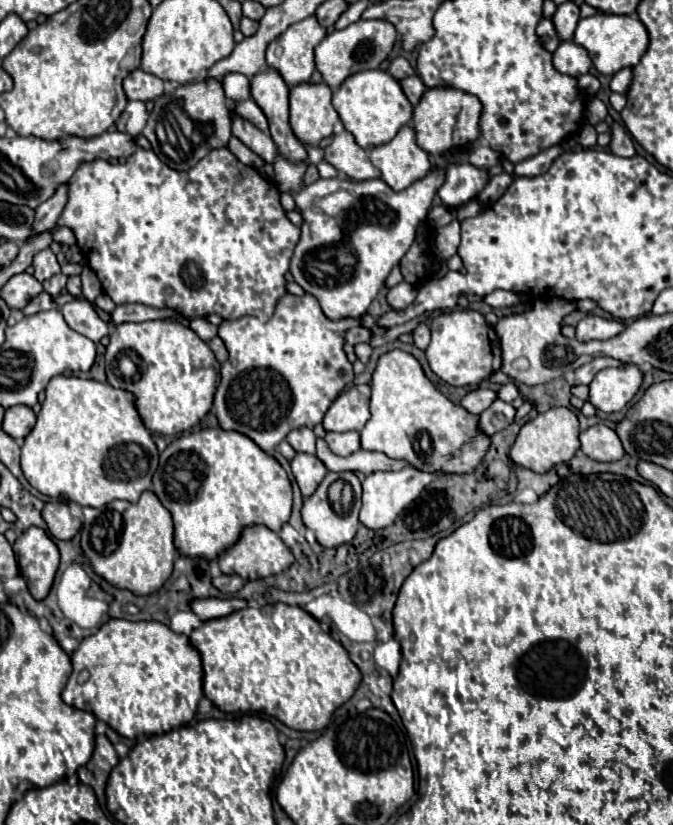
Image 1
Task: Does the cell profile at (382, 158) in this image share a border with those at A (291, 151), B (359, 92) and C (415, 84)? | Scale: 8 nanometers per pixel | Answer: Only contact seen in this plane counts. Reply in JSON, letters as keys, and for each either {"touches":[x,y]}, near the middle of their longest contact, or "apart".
{"A":"apart","B":{"touches":[391,140]},"C":"apart"}

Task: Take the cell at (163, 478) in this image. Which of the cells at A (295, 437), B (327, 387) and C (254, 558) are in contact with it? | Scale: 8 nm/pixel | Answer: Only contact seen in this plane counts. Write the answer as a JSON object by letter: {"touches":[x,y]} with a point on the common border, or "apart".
{"A":"apart","B":{"touches":[247,437]},"C":{"touches":[241,532]}}

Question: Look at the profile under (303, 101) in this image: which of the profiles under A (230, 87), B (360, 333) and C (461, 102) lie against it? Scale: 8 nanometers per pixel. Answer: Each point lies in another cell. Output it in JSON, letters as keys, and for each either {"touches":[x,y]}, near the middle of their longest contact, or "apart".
{"A":"apart","B":"apart","C":"apart"}

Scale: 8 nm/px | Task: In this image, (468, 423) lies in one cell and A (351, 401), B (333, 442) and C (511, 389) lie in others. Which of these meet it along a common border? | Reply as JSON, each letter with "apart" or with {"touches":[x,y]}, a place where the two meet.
{"A":{"touches":[368,407]},"B":{"touches":[360,440]},"C":"apart"}

